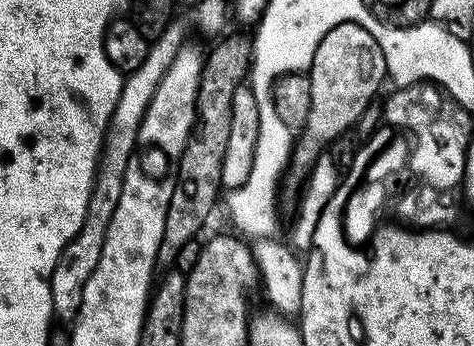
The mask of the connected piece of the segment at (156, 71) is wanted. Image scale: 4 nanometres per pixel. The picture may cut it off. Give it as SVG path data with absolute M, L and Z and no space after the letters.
M170 25L167 30L149 44L147 61L139 65L129 75L124 76L119 93L119 101L111 113L111 121L105 130L105 140L101 142L101 157L97 161L97 178L93 181L93 192L87 201L87 213L83 217L83 225L75 237L63 249L59 261L55 261L55 269L49 278L53 314L66 325L72 324L79 313L79 305L83 301L83 285L95 273L95 265L99 265L99 256L103 253L103 241L107 237L107 229L111 225L111 217L115 217L115 205L119 205L119 193L123 193L123 177L127 173L127 161L134 158L133 147L138 146L137 133L141 128L143 117L149 108L151 97L155 97L155 89L159 89L159 81L163 81L163 73L175 61L179 49L186 42L185 35Z

